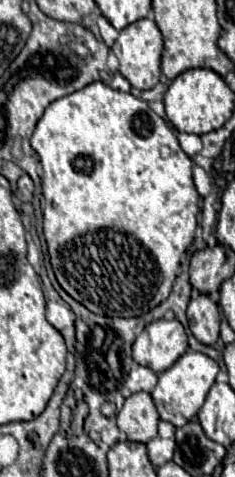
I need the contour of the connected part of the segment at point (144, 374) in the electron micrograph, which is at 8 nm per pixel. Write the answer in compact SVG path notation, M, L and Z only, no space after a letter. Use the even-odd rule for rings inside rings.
M133 365L133 369L131 369L131 373L129 373L121 391L123 391L125 397L129 397L137 391L153 391L155 383L157 383L157 375L149 367Z

